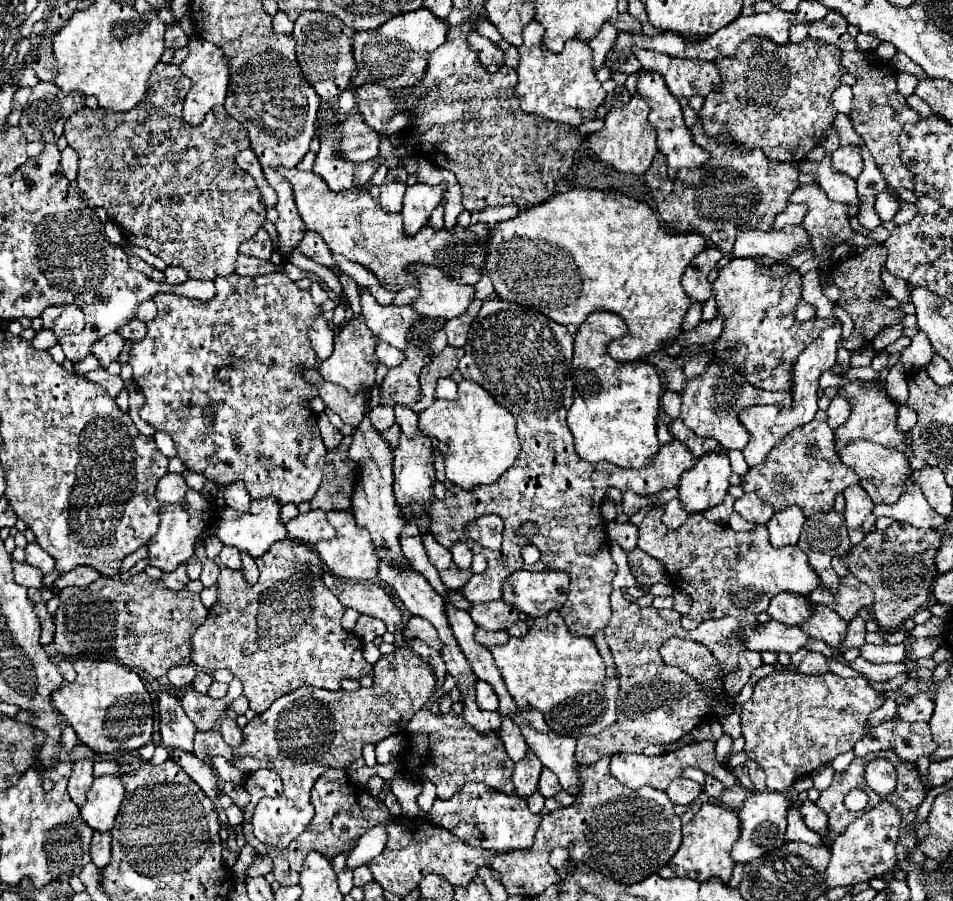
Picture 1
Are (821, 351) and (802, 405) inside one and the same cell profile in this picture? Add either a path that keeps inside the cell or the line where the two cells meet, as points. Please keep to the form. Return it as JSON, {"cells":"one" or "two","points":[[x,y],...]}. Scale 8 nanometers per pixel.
{"cells":"one","points":[[821,362],[806,364],[802,383],[798,401]]}

